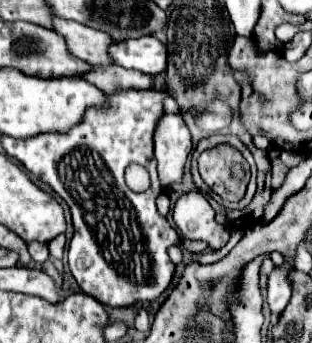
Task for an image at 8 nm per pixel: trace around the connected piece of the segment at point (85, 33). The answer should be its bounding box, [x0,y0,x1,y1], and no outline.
[54,17,112,65]

